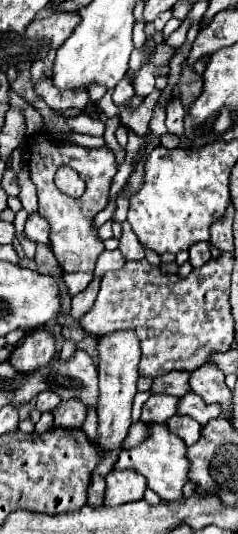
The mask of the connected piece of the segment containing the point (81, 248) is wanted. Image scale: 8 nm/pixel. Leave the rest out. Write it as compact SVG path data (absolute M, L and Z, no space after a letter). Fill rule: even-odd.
M46 133L30 135L26 143L26 151L30 155L28 159L30 177L38 189L38 211L50 223L50 249L54 257L58 259L58 265L62 267L64 273L90 273L92 275L96 267L96 259L104 251L104 245L98 233L92 229L92 219L108 203L110 183L118 167L114 151L108 145L100 149L84 149L72 143L60 143L60 141L54 141ZM62 165L72 167L86 181L86 193L80 199L72 199L64 195L54 185L54 175Z

